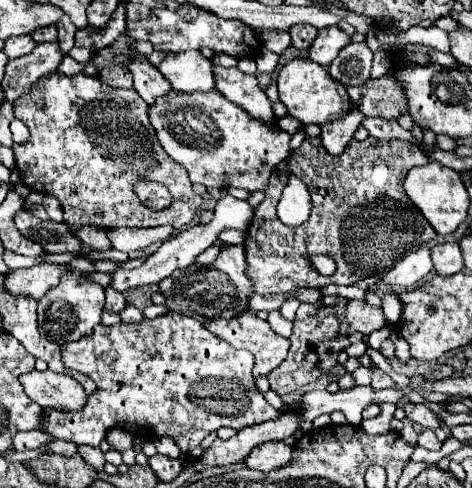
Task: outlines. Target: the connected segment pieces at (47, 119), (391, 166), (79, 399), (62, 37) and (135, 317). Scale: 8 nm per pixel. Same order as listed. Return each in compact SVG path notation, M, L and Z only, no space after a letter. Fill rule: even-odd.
M49 73L33 83L31 91L17 99L15 103L15 119L23 121L31 137L23 145L15 145L15 161L21 181L39 193L49 193L61 201L63 221L69 227L99 227L99 229L117 229L117 227L157 227L157 225L173 225L181 229L189 225L201 211L203 199L193 191L189 175L185 167L169 159L165 151L159 147L153 127L147 115L147 103L137 95L135 89L113 89L101 83L97 77L87 77L83 73L67 77L63 73ZM137 179L153 179L165 183L173 193L173 207L169 211L153 213L145 211L129 187L137 183Z
M307 137L287 159L287 171L273 169L265 199L255 209L247 229L245 257L253 291L259 295L273 295L299 289L323 289L329 283L353 285L363 277L389 271L389 267L409 251L437 239L433 227L425 223L421 211L413 207L403 189L407 171L427 163L427 155L417 145L399 139L353 139L341 155L333 157L325 151L313 151L313 137ZM289 175L299 177L311 193L311 217L299 227L285 225L277 217L277 203ZM309 253L327 253L337 263L335 275L323 277L315 273L307 261Z
M31 371L19 377L27 397L37 405L55 407L63 411L79 411L83 409L87 395L83 385L65 373L53 371Z
M69 15L61 17L61 23L57 23L57 31L59 31L59 41L61 41L61 51L69 53L69 49L75 45L73 43L73 35L77 31L77 27L73 27Z
M125 307L125 309L119 313L119 317L121 317L121 321L125 321L125 323L139 323L139 321L145 319L143 313L141 313L139 309L135 309L135 307Z

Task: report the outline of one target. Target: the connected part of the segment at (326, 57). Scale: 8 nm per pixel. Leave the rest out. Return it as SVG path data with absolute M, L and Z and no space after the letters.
M325 27L319 31L317 39L309 47L307 55L319 65L331 65L337 53L351 41L351 37L339 27Z

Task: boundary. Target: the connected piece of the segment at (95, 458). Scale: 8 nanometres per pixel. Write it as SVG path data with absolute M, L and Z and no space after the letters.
M79 445L79 453L81 453L81 457L83 457L91 467L95 467L97 471L103 469L103 465L105 465L105 457L103 457L103 453L101 453L99 447Z

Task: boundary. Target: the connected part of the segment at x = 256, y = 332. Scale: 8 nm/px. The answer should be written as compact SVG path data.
M253 313L235 315L235 317L229 319L229 321L227 321L227 319L207 319L205 327L207 327L211 333L215 333L217 337L225 339L227 343L231 343L233 347L237 347L237 349L249 349L249 353L253 353L253 357L255 357L255 373L253 373L255 377L259 377L259 375L269 375L275 367L279 367L279 365L285 361L287 351L289 351L289 347L291 347L289 339L277 335L277 333L269 327L267 321L259 319L259 317L253 315Z

